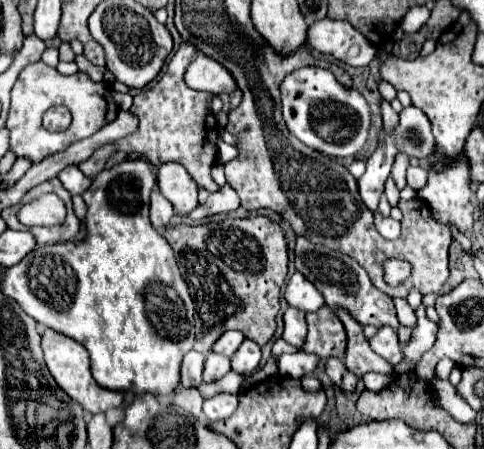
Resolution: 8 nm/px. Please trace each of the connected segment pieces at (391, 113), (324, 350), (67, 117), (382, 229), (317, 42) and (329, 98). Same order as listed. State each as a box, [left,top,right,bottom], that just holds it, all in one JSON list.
[[381,100,399,134],[303,306,347,358],[43,106,71,132],[373,210,401,236],[307,20,377,66],[281,68,371,156]]

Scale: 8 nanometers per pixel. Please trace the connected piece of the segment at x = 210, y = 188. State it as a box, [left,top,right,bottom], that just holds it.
[77,44,219,192]

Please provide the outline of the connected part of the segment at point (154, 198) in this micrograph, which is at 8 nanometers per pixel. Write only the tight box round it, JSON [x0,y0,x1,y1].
[151,188,173,228]

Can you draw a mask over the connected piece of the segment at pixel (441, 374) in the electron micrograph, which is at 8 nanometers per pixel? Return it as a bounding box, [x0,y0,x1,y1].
[435,358,455,380]

